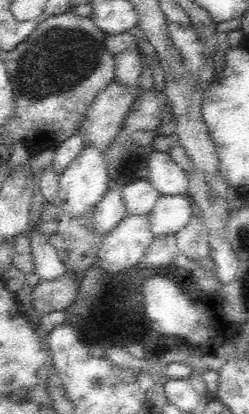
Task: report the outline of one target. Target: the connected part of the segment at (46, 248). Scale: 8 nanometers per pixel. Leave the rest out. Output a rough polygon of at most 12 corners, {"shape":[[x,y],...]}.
{"shape":[[32,224],[33,280],[50,280],[67,273],[58,252]]}

